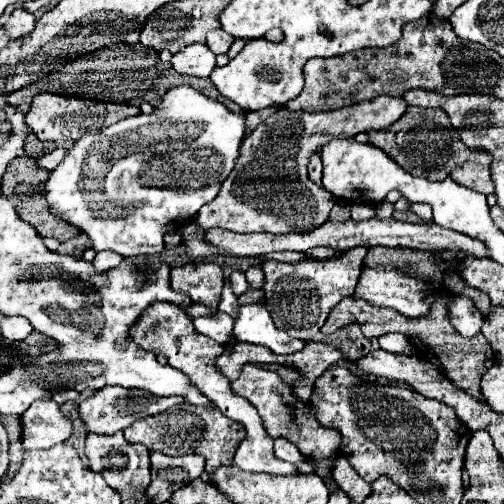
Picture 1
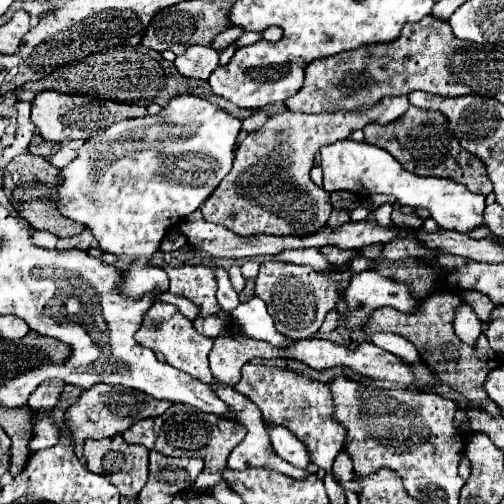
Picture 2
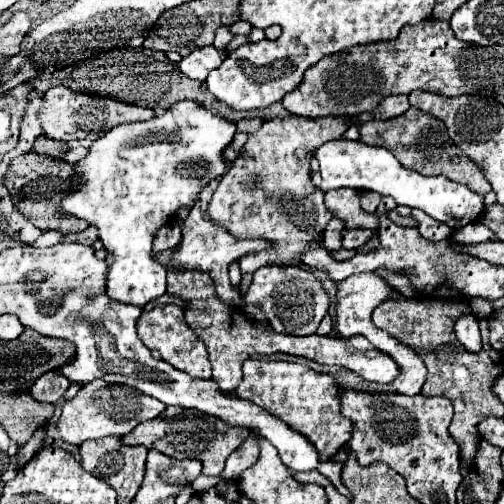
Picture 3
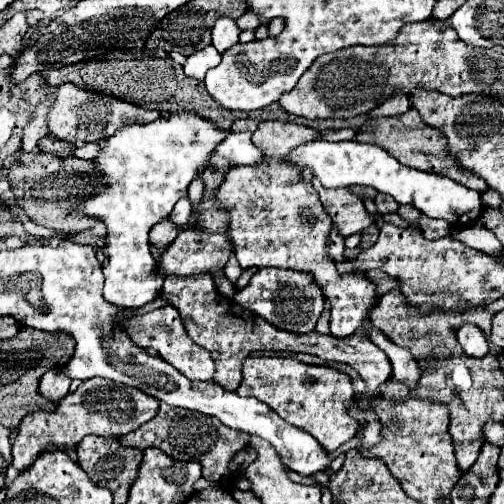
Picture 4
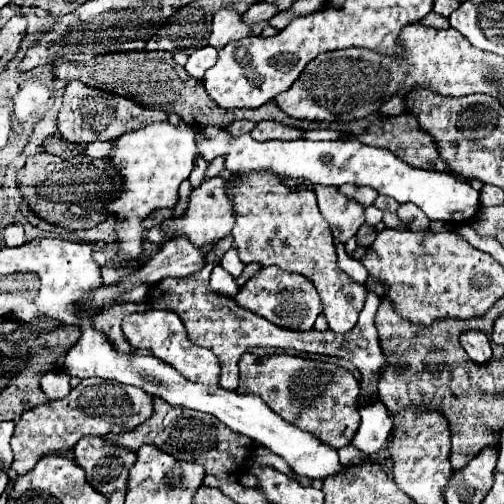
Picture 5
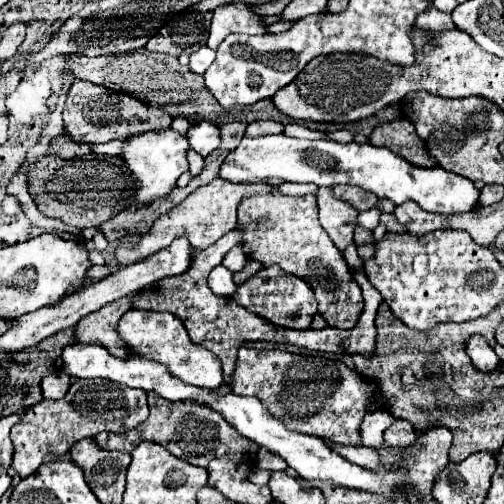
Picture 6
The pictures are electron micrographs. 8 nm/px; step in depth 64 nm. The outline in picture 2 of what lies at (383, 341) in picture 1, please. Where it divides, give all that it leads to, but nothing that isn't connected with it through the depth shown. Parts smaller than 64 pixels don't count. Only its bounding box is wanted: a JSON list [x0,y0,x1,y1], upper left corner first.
[370,334,420,362]

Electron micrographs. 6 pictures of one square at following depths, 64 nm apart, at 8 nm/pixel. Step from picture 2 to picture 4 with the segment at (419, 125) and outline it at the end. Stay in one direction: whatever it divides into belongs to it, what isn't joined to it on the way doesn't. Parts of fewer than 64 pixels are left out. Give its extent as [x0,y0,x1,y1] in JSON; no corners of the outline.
[356,108,488,192]

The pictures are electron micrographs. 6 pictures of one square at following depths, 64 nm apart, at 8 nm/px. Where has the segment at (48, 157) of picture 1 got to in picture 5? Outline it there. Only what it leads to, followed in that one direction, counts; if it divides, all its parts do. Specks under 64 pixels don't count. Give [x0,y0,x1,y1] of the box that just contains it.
[82,142,112,158]

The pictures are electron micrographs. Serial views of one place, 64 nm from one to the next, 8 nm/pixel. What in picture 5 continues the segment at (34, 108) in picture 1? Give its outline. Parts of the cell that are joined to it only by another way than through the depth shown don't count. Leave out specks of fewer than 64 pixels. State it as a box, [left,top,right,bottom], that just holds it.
[56,82,168,144]

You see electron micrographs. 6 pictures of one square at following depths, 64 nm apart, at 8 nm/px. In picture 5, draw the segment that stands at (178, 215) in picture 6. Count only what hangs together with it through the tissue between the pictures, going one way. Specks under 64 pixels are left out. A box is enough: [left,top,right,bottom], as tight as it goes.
[162,176,236,246]

